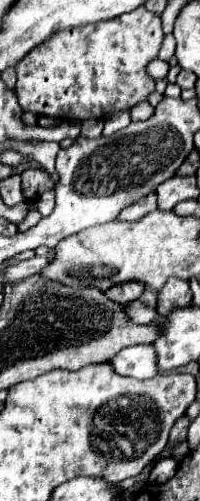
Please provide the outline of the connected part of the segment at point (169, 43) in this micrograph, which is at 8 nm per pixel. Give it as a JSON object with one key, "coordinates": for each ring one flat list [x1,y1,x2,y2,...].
{"coordinates":[[167,34,163,38,163,44,161,44,159,60,169,60,173,54,175,54,175,38,173,38,173,34]]}

